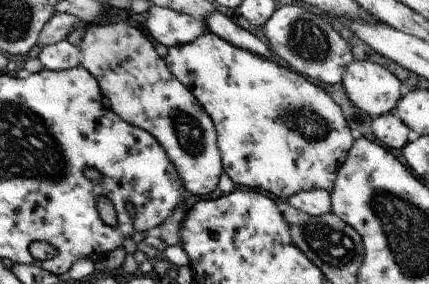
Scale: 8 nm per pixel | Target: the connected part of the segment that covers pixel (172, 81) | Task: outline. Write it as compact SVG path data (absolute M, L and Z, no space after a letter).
M125 22L88 27L85 29L79 50L81 66L96 78L101 94L103 97L108 97L110 101L111 110L118 113L118 117L122 117L126 123L148 131L160 143L160 147L166 151L168 159L174 163L174 169L178 171L178 177L182 179L186 191L194 199L211 197L212 191L217 192L219 177L222 175L223 169L213 121L194 94L172 75L165 59L156 53L154 42L145 30Z

